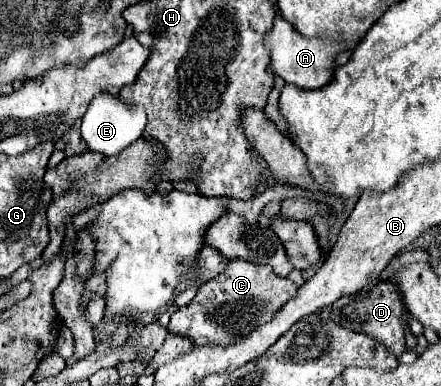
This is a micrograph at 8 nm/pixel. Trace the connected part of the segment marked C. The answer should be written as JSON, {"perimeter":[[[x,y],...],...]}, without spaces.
{"perimeter":[[[230,260],[222,274],[198,288],[188,306],[178,308],[178,312],[170,318],[168,332],[190,338],[194,346],[226,346],[248,336],[254,328],[270,322],[278,308],[296,296],[296,290],[298,286],[292,280],[278,276],[270,266],[252,264],[246,260]]]}

